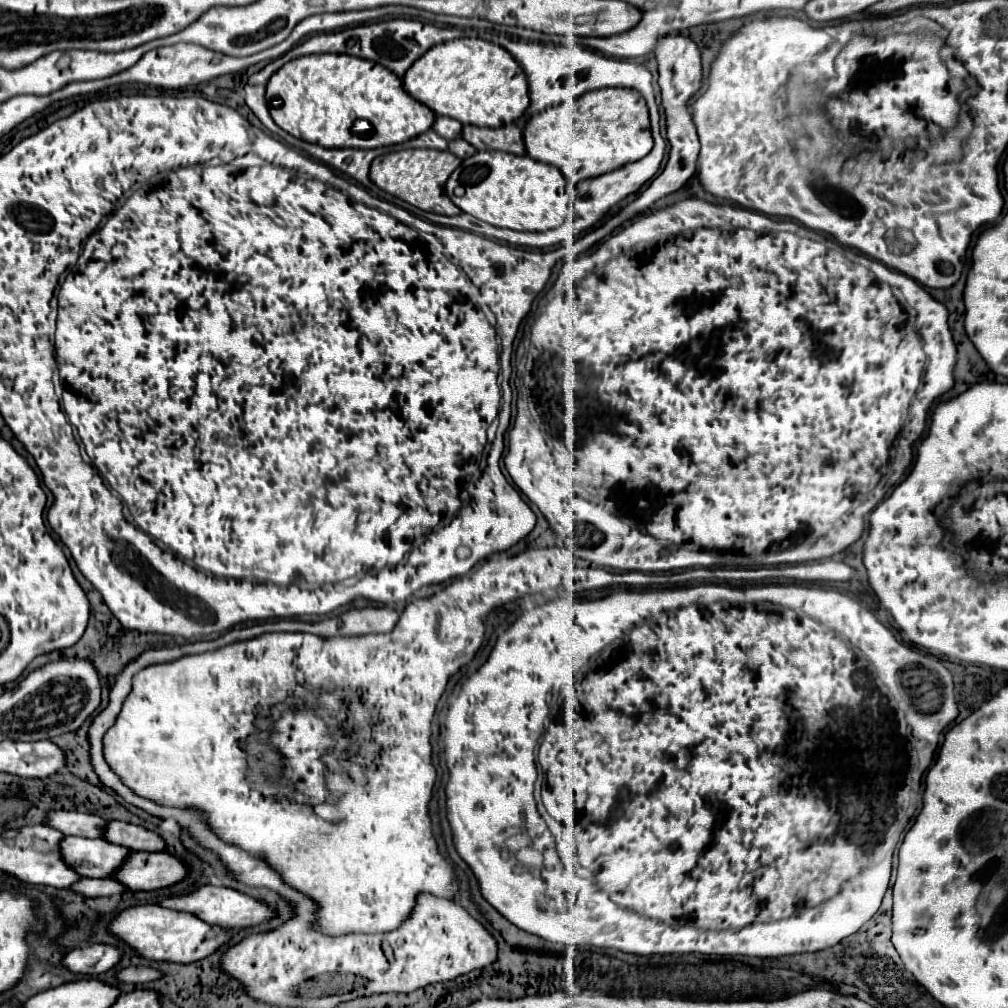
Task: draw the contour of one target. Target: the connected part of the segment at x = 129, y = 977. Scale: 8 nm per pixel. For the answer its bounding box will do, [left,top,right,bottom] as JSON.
[116,966,160,984]

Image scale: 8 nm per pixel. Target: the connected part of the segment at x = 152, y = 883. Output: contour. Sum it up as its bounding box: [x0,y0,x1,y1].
[110,852,186,890]

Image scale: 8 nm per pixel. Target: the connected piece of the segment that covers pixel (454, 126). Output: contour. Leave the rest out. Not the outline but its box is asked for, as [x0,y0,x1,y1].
[432,116,462,140]

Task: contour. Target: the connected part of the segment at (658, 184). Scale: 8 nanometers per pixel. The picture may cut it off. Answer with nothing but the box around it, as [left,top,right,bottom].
[608,34,702,234]

